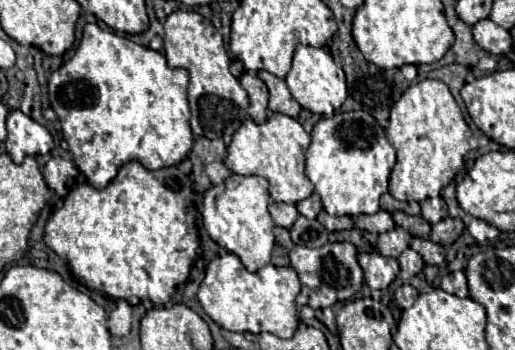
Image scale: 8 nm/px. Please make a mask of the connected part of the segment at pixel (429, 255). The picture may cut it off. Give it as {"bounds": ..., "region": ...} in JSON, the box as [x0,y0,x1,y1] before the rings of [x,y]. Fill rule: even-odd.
{"bounds":[410,237,444,265],"region":[[[416,237],[410,243],[410,247],[416,253],[420,253],[422,259],[424,259],[424,263],[428,263],[428,265],[440,265],[444,261],[444,247],[442,245],[436,245],[432,241],[424,241],[424,239],[418,239]]]}

